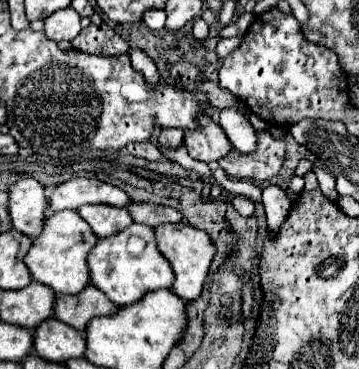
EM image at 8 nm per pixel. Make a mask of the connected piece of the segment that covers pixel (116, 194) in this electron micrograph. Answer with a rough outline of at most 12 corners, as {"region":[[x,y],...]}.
{"region":[[74,177],[54,187],[48,211],[86,203],[126,207],[130,197],[98,179]]}

